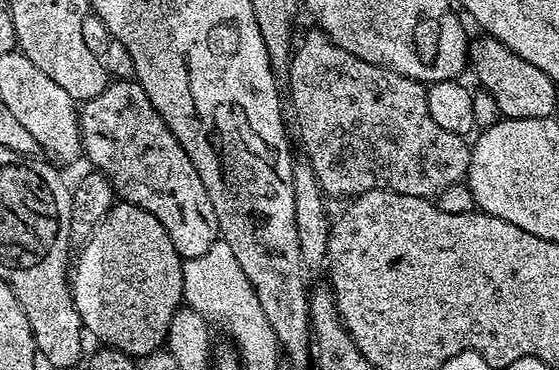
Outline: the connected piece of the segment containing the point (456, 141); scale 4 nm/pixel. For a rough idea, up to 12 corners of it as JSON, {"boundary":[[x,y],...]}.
{"boundary":[[321,29],[288,82],[327,196],[430,199],[471,144]]}

